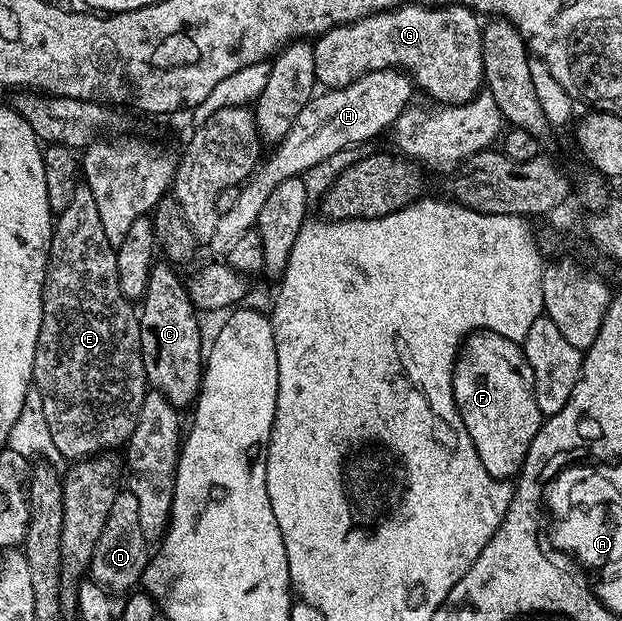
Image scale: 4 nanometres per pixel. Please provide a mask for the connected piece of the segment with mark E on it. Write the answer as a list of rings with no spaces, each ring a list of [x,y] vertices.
[[[79,185],[72,201],[68,201],[68,209],[57,212],[54,219],[54,236],[50,238],[50,255],[46,259],[46,280],[42,282],[42,320],[40,321],[40,337],[36,341],[36,357],[34,358],[33,386],[44,401],[44,417],[48,421],[48,429],[52,433],[52,445],[56,445],[59,456],[66,461],[89,459],[95,455],[113,452],[113,447],[121,448],[130,442],[130,434],[136,429],[136,421],[140,417],[140,405],[144,401],[148,384],[144,373],[144,361],[140,349],[140,325],[138,311],[131,300],[120,293],[120,277],[116,271],[118,252],[104,234],[104,225],[100,221],[100,212],[96,209],[96,197],[92,197],[92,189]]]

